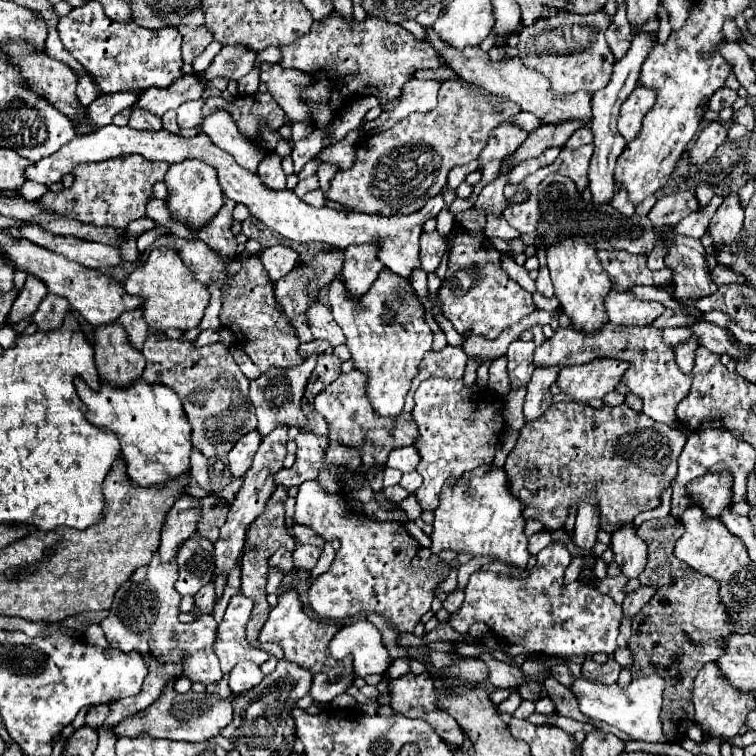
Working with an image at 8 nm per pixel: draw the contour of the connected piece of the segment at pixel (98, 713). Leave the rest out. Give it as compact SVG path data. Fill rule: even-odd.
M108 704L94 706L94 708L90 708L88 714L86 714L86 724L88 724L88 726L92 726L92 724L102 724L108 714L110 714L110 706L108 706Z

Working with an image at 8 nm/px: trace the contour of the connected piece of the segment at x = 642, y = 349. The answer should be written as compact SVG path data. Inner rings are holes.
M606 324L602 332L596 332L594 336L582 336L580 332L574 332L572 328L558 328L556 334L544 344L536 346L534 352L534 364L538 368L566 368L566 366L580 366L594 362L598 358L612 358L612 360L626 360L630 368L622 376L622 384L628 386L632 394L642 398L644 402L644 414L652 420L664 422L668 426L680 426L678 418L674 414L676 404L686 396L690 390L690 374L682 374L678 366L674 364L674 352L670 344L662 342L662 330L650 328L650 326L614 326Z

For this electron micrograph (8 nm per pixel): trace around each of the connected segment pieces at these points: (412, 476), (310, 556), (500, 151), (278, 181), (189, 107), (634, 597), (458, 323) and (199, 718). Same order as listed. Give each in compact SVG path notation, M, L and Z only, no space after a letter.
M410 472L410 474L402 474L402 480L400 480L400 486L406 488L410 494L416 492L416 488L422 484L422 476L418 472Z
M298 546L292 554L294 558L294 570L312 570L322 554L322 548L314 546Z
M502 122L500 126L494 128L494 132L490 134L484 150L480 152L478 156L478 162L480 162L480 168L492 160L504 160L506 156L510 156L524 140L526 140L526 132L520 130L518 126L510 124L510 122Z
M268 152L266 158L258 166L258 176L266 184L266 188L270 188L270 190L282 190L282 188L286 188L286 176L282 172L280 162L282 160L274 152Z
M194 100L194 102L186 102L182 104L176 112L178 112L178 126L180 128L194 128L202 122L202 106L204 100Z
M640 586L632 594L628 594L622 604L622 618L632 618L634 614L638 614L640 608L650 600L652 594L654 594L654 588L646 588L646 586Z
M458 232L450 250L448 274L444 286L438 290L438 300L442 304L442 314L462 336L484 336L494 340L504 328L520 322L534 312L532 294L526 292L518 282L514 282L500 268L500 252L492 242L484 238L470 236L468 232Z
M172 686L158 698L154 700L154 704L150 704L150 708L146 708L144 712L138 712L122 722L118 722L112 728L112 736L114 738L138 738L138 736L156 736L156 738L172 738L172 740L188 740L188 742L204 742L210 736L218 736L218 730L224 728L226 724L230 724L232 720L232 706L230 706L230 698L220 700L218 696L210 696L210 694L196 694L196 692L186 692L186 694L178 694Z

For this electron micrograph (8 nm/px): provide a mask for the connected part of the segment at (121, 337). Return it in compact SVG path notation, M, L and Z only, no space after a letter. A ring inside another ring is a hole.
M120 322L100 324L94 330L94 350L96 366L102 378L118 386L126 386L130 380L140 378L146 364L144 356L130 344Z

